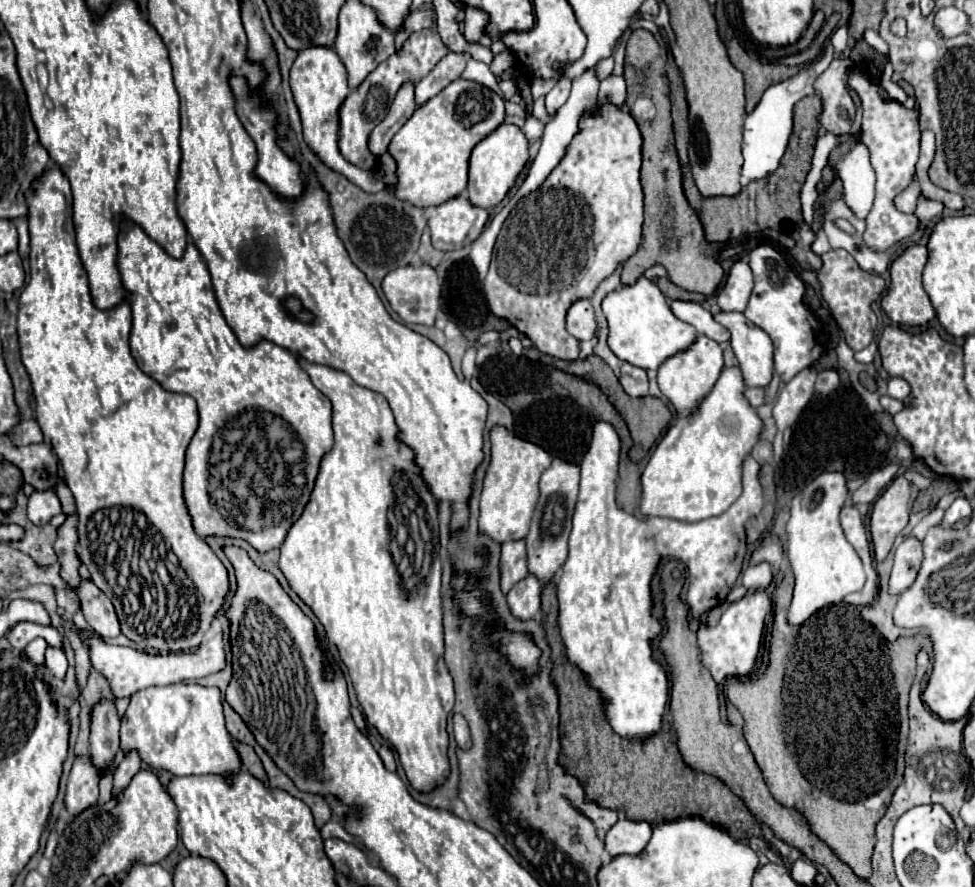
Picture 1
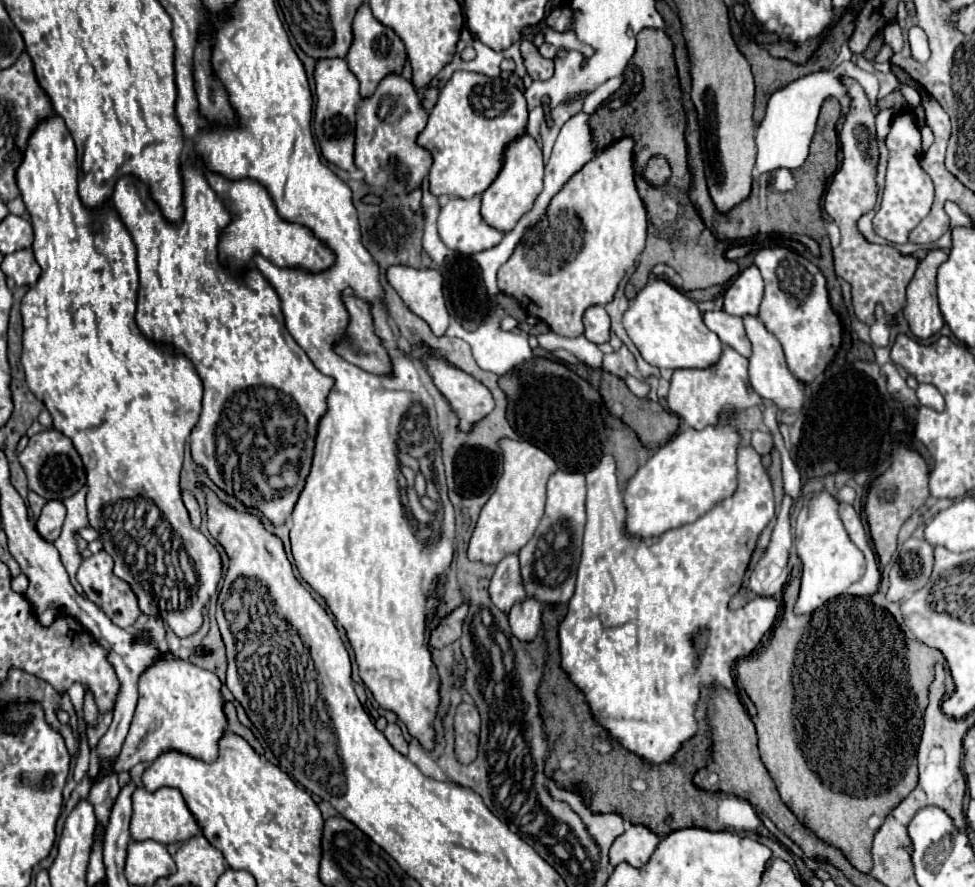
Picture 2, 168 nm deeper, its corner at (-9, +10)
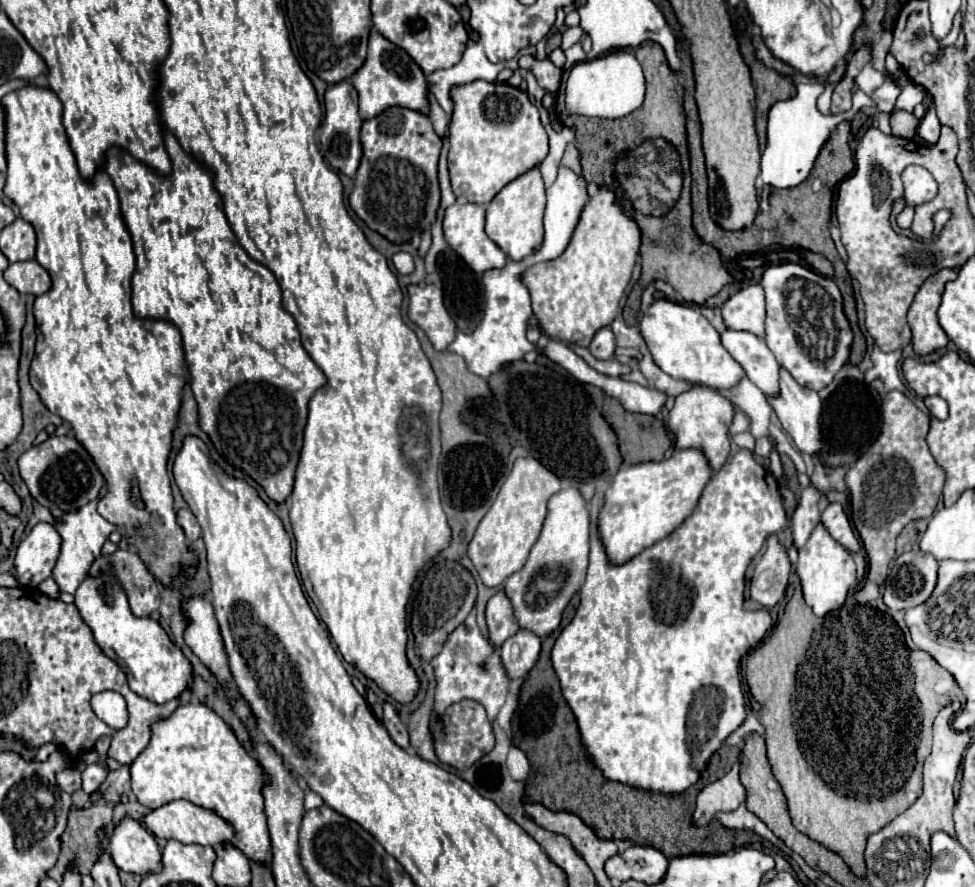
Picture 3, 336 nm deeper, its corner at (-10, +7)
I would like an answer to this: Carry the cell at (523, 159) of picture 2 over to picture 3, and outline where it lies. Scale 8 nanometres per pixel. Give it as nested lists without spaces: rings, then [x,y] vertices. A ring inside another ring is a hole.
[[[539,168],[519,176],[507,184],[487,206],[487,236],[507,254],[509,260],[519,262],[525,256],[537,252],[543,244],[543,210],[545,210],[545,186],[539,176]]]

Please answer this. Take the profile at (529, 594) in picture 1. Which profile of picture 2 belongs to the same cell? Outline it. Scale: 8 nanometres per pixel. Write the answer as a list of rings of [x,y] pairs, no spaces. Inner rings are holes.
[[[526,595],[518,601],[510,611],[510,627],[512,633],[522,641],[532,641],[538,633],[542,619],[542,603],[534,595]]]

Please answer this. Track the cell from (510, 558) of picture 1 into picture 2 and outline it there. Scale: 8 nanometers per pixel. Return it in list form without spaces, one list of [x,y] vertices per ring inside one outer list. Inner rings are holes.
[[[516,553],[506,555],[496,565],[496,571],[494,571],[494,577],[490,583],[490,597],[492,597],[494,605],[498,609],[502,609],[504,613],[508,613],[512,609],[512,605],[522,601],[522,597],[526,595],[522,581],[524,579],[522,579],[518,555]]]

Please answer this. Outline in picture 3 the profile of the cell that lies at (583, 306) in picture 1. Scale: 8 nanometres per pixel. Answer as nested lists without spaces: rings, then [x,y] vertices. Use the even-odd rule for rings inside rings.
[[[601,328],[593,342],[589,344],[589,352],[597,358],[597,360],[611,360],[613,352],[615,352],[615,336],[609,328]]]

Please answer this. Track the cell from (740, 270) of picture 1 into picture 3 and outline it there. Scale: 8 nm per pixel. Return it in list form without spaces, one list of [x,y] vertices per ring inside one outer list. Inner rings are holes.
[[[759,284],[747,286],[731,296],[721,308],[723,324],[729,330],[745,330],[765,336],[765,294]]]

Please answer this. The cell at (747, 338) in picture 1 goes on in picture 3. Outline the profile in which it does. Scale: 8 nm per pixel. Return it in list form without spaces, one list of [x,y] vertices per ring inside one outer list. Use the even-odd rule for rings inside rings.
[[[781,368],[781,378],[779,378],[779,384],[781,384],[781,394],[775,396],[775,398],[769,398],[769,404],[773,406],[783,430],[793,438],[795,446],[803,452],[803,454],[809,454],[809,456],[819,456],[819,452],[823,450],[825,446],[825,436],[823,436],[823,430],[821,430],[821,416],[823,416],[823,404],[821,404],[821,398],[815,390],[811,388],[805,388],[801,384],[795,382],[795,378],[785,370]]]

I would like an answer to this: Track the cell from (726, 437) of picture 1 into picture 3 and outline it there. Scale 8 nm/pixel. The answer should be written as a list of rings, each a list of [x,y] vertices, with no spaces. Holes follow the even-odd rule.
[[[677,450],[673,452],[671,458],[661,462],[621,466],[605,490],[605,504],[599,510],[599,518],[597,518],[597,534],[601,538],[609,562],[625,564],[645,548],[669,536],[691,514],[691,508],[695,508],[699,500],[699,492],[703,492],[709,480],[711,480],[711,468],[707,468],[707,460],[703,460],[703,452],[695,452],[695,450]]]

